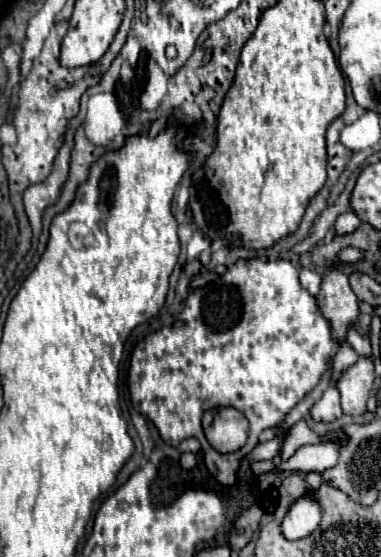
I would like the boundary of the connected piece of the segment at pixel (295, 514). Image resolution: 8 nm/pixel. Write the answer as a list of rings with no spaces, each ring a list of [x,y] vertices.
[[[305,494],[291,510],[287,512],[283,520],[283,534],[287,540],[299,540],[315,530],[321,522],[321,506],[311,498],[311,494]]]

